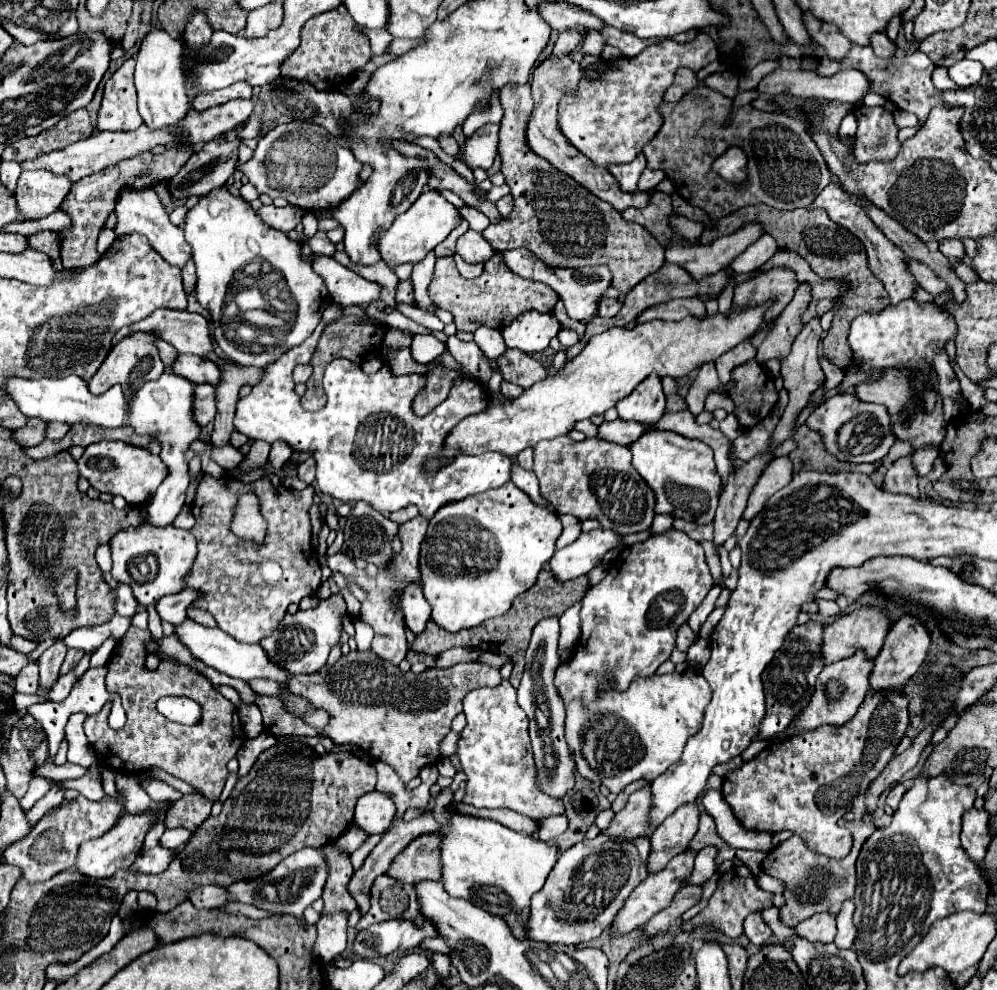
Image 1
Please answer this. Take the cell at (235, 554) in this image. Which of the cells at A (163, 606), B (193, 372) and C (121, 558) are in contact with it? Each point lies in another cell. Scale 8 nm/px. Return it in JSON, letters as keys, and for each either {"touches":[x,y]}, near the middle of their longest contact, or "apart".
{"A":{"touches":[194,590]},"B":"apart","C":{"touches":[194,557]}}

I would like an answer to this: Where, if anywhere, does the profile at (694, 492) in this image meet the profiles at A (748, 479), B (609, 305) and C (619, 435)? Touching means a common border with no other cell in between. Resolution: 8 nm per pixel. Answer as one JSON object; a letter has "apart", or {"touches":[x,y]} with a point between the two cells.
{"A":{"touches":[717,505]},"B":"apart","C":{"touches":[639,436]}}

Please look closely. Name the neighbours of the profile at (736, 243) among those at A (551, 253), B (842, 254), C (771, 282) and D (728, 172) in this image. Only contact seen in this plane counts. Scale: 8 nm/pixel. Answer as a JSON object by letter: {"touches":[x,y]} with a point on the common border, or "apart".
{"A":{"touches":[664,255]},"B":{"touches":[735,231]},"C":"apart","D":"apart"}

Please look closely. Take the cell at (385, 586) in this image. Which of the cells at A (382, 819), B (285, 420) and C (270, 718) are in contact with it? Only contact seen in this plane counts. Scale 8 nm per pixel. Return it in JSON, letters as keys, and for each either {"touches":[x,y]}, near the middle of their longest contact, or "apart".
{"A":"apart","B":{"touches":[423,515]},"C":{"touches":[382,659]}}

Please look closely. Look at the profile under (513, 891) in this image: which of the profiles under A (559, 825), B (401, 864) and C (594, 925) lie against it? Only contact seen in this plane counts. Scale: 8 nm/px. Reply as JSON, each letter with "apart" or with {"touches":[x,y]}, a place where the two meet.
{"A":{"touches":[540,837]},"B":{"touches":[440,855]},"C":{"touches":[545,882]}}

